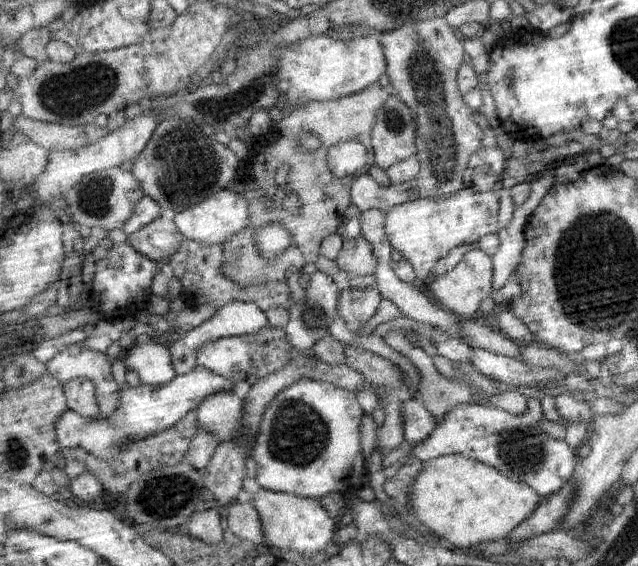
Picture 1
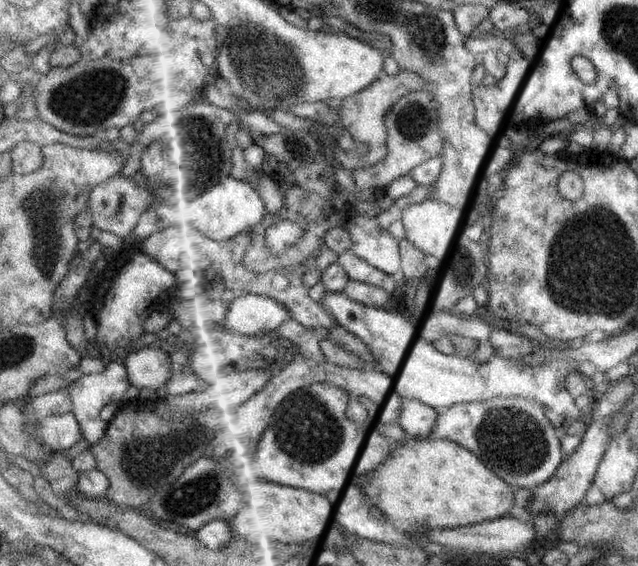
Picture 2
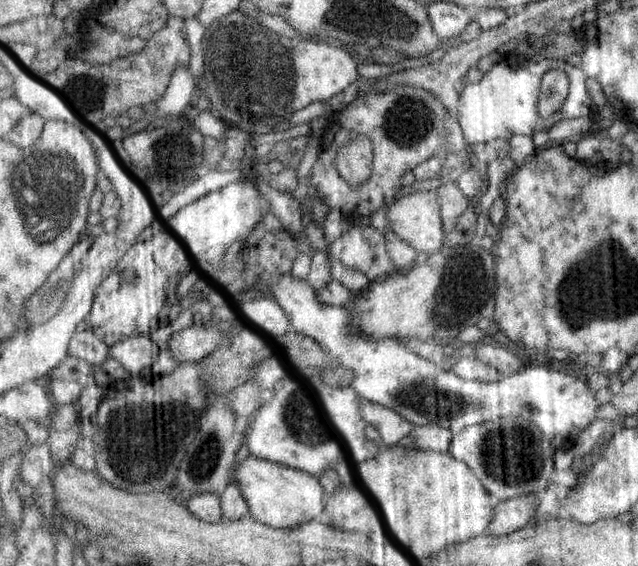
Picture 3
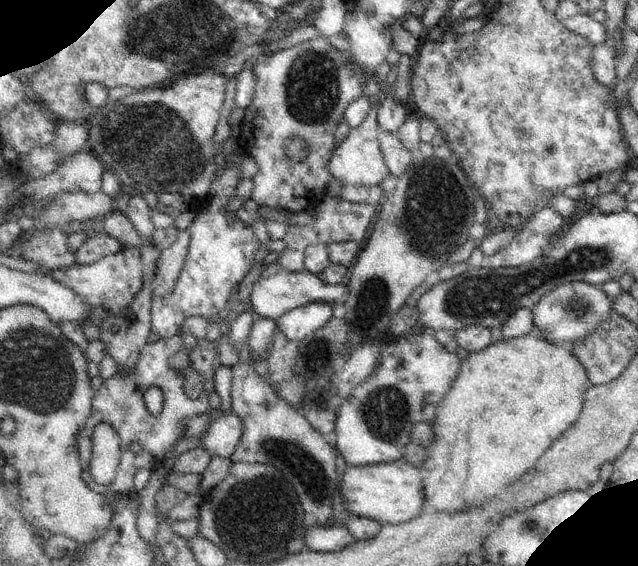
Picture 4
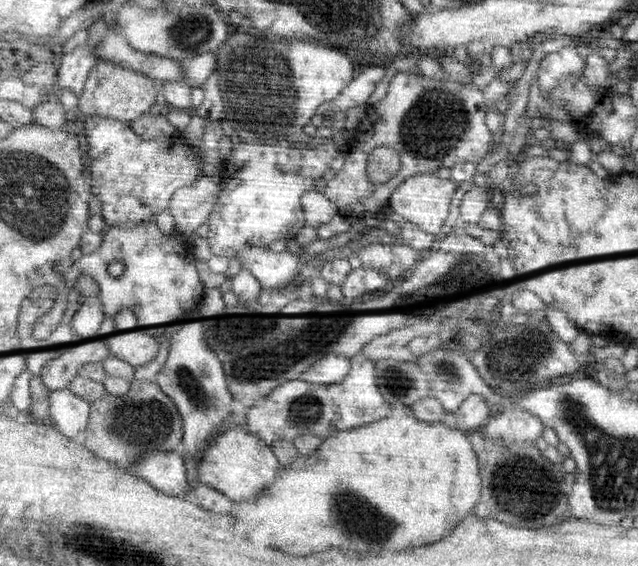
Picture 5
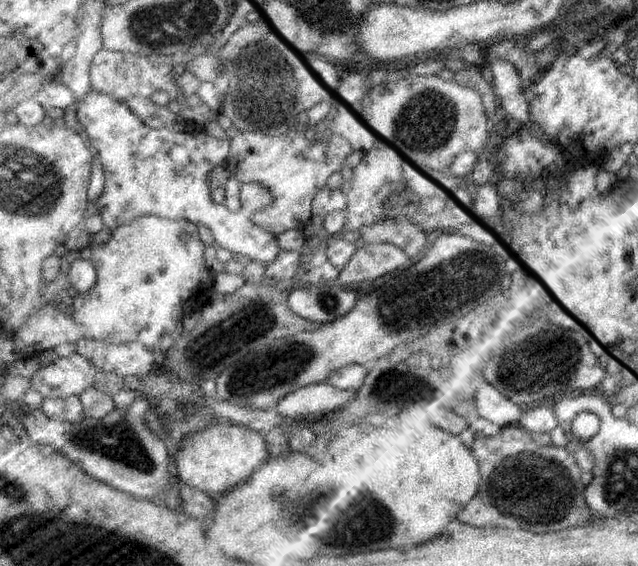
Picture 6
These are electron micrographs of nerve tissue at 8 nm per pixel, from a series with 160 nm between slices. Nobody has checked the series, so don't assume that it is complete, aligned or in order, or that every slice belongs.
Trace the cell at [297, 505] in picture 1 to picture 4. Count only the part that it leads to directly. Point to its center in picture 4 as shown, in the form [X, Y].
[394, 492]

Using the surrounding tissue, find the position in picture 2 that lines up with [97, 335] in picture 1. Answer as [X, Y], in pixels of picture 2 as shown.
[103, 343]

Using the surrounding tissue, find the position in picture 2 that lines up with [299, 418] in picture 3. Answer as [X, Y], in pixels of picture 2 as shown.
[294, 431]

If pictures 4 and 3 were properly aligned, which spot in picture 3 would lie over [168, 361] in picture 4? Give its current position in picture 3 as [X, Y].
[161, 253]

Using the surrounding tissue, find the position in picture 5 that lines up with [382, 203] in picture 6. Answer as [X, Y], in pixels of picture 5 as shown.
[378, 218]

